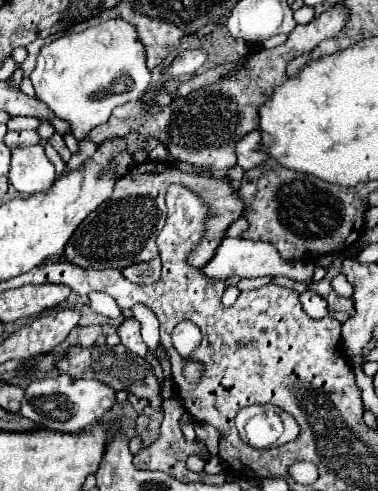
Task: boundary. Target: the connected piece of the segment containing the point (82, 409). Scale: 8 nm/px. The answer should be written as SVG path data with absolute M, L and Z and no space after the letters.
M57 375L37 379L25 389L19 415L31 419L39 427L47 427L59 433L75 433L97 423L115 405L115 391L95 379L73 379L69 375Z

